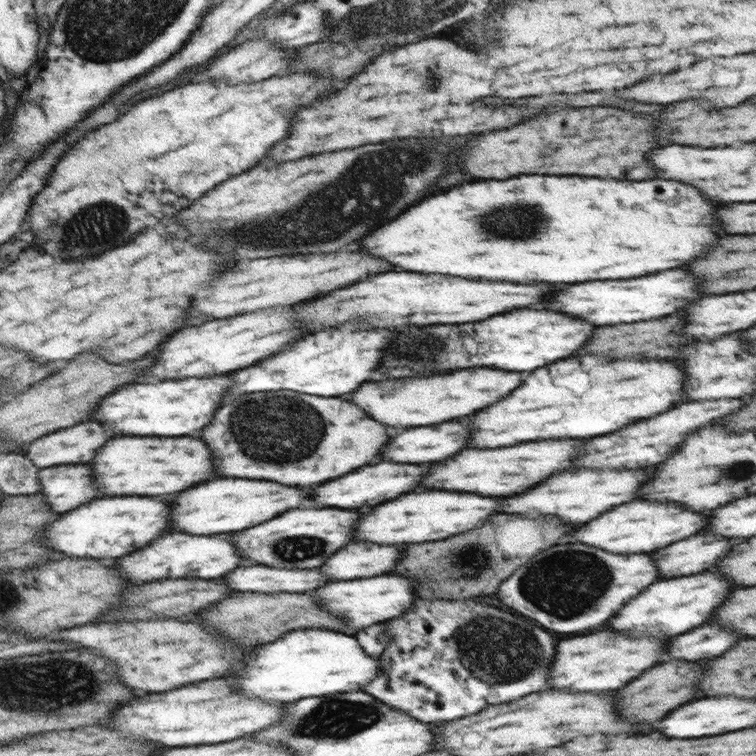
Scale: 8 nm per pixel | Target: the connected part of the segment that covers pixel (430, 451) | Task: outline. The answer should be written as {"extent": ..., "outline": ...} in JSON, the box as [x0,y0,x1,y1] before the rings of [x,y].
{"extent":[382,422,470,464],"outline":[[[446,422],[438,426],[422,426],[422,428],[410,428],[400,434],[394,434],[386,448],[382,448],[382,458],[390,462],[406,462],[406,464],[422,464],[422,462],[440,462],[456,452],[466,448],[466,440],[470,438],[470,426],[458,424],[458,422]]]}

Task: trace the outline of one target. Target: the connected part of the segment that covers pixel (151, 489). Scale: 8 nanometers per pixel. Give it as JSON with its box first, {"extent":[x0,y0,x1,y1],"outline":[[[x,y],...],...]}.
{"extent":[88,436,216,497],"outline":[[[122,436],[108,440],[88,462],[94,468],[93,479],[104,497],[160,496],[182,492],[204,480],[216,478],[212,456],[198,438],[162,438],[162,436]]]}

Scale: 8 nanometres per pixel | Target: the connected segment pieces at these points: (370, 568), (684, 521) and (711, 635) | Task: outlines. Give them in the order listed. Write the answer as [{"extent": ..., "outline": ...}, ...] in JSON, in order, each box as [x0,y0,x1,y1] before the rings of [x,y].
[{"extent":[319,544,400,582],"outline":[[[348,544],[339,548],[325,560],[319,571],[334,582],[354,580],[366,576],[380,576],[394,568],[400,556],[396,546],[378,546],[378,544]]]},{"extent":[572,500,706,554],"outline":[[[634,500],[628,504],[620,504],[612,508],[612,512],[604,512],[598,520],[590,520],[576,528],[572,534],[574,542],[588,544],[606,552],[622,552],[622,554],[636,554],[636,552],[652,552],[664,548],[676,540],[684,540],[688,536],[698,534],[704,528],[706,516],[698,512],[690,512],[680,504],[658,504],[658,502],[642,502]]]},{"extent":[668,626,740,660],"outline":[[[700,626],[690,630],[690,634],[674,636],[668,642],[668,654],[676,660],[700,660],[724,654],[740,640],[738,634],[732,634],[720,626]]]}]

